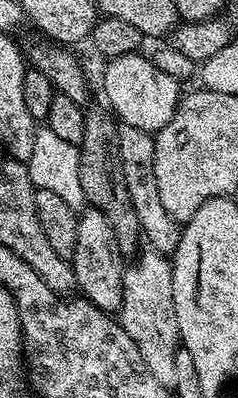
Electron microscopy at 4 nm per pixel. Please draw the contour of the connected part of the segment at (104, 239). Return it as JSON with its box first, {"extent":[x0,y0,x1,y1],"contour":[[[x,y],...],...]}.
{"extent":[71,208,127,315],"contour":[[[86,208],[78,213],[71,265],[73,281],[83,297],[106,314],[116,315],[123,304],[123,272],[127,262],[119,248],[119,240],[115,240],[115,232],[111,232],[111,224],[107,224],[107,216],[103,216],[103,212]]]}

